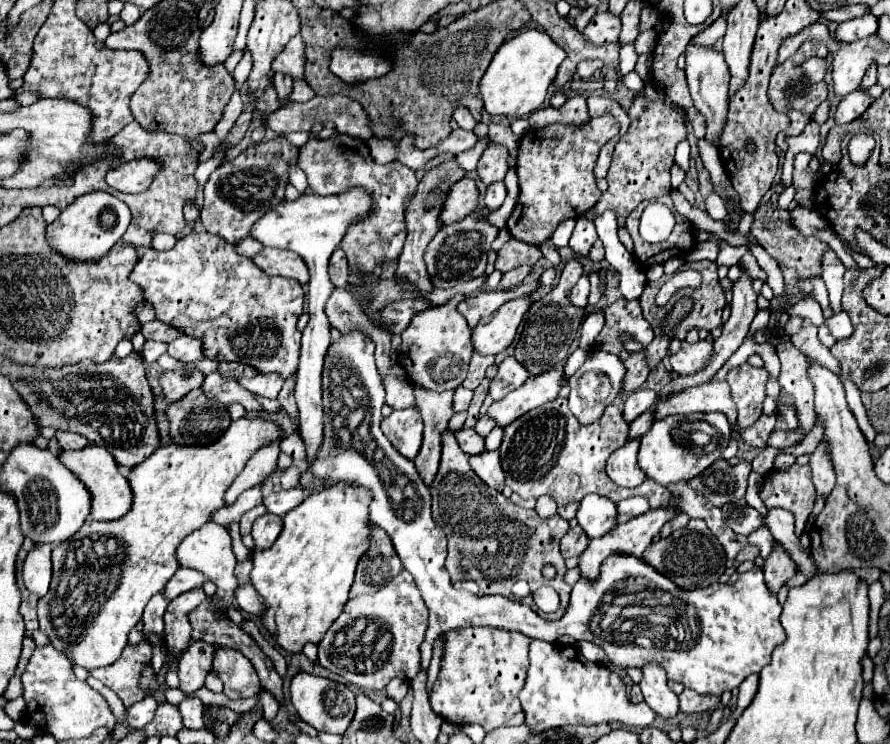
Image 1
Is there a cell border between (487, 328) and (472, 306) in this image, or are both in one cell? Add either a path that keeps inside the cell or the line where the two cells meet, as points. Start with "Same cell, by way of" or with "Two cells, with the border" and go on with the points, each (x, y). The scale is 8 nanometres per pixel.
Two cells, with the border (472, 331), (477, 327), (480, 319), (492, 315), (504, 303), (520, 298), (522, 295), (531, 294)

